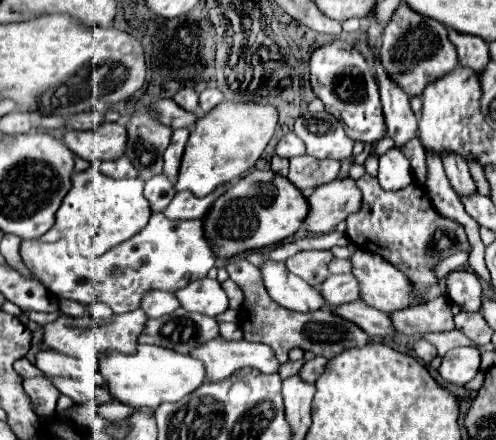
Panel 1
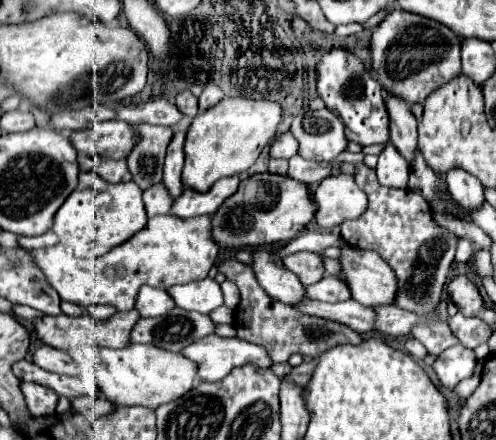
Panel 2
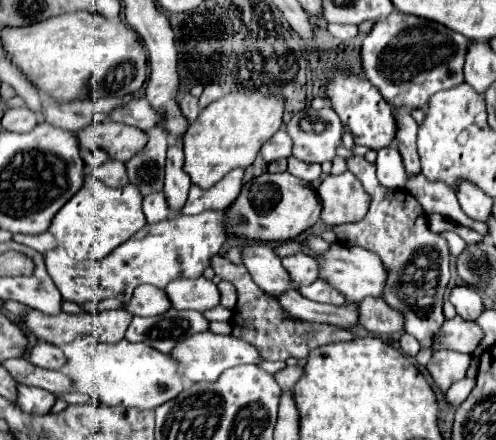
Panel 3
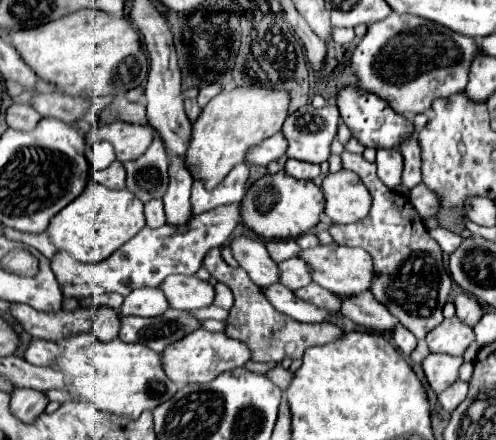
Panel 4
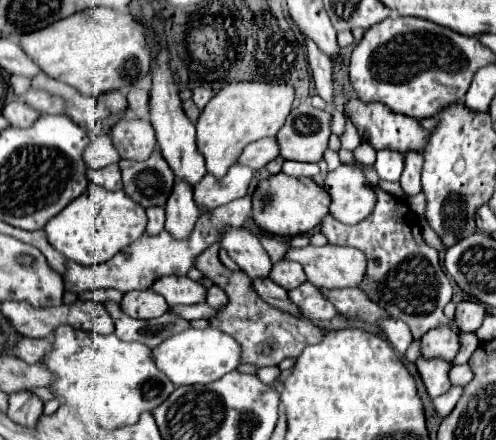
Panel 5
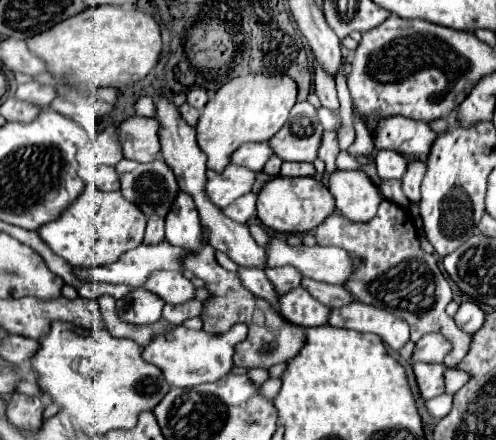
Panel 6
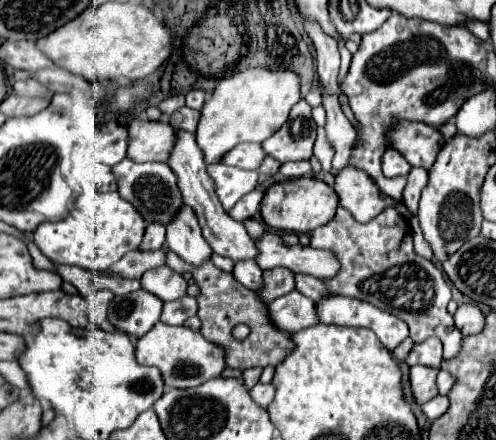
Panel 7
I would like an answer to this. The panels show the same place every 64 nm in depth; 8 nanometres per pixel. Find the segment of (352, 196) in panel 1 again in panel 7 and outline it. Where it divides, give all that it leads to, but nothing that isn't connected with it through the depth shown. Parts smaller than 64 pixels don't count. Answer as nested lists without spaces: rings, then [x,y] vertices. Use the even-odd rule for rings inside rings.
[[[344,168],[336,176],[334,190],[340,198],[340,206],[352,212],[358,222],[368,222],[376,218],[384,208],[396,208],[402,216],[408,214],[404,204],[392,202],[390,196],[384,196],[378,184],[358,168]]]

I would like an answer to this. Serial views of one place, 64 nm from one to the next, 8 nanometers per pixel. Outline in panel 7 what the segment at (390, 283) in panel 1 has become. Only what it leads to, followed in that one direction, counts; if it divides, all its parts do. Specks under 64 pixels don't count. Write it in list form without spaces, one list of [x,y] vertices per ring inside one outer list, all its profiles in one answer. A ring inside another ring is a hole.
[[[266,230],[260,238],[254,240],[258,248],[256,264],[262,270],[270,270],[276,266],[288,268],[292,272],[312,274],[316,278],[330,278],[338,272],[338,260],[328,250],[316,250],[310,246],[286,246],[278,232]]]

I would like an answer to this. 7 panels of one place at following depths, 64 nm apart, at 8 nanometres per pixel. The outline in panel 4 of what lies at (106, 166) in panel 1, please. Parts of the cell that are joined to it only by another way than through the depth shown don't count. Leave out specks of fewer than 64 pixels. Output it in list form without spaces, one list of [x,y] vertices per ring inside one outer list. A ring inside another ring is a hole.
[[[118,160],[112,162],[108,168],[104,168],[100,172],[94,172],[92,176],[94,176],[96,182],[100,182],[106,188],[124,188],[124,180],[126,180],[124,166]]]

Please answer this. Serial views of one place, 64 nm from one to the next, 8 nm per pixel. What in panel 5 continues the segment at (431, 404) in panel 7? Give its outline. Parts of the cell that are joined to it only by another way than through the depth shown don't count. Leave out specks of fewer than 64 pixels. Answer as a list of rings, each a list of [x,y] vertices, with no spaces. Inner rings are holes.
[[[450,388],[446,394],[442,394],[442,396],[434,398],[434,400],[432,400],[432,404],[434,404],[436,414],[438,414],[438,416],[442,416],[442,418],[444,418],[444,416],[448,416],[448,414],[452,412],[452,408],[456,406],[456,402],[458,402],[460,394],[462,394],[462,388]]]

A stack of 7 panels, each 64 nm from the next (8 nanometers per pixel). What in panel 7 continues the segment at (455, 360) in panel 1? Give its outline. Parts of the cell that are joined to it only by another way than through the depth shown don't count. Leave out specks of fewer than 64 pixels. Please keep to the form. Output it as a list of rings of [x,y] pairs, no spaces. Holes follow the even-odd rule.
[[[412,366],[410,368],[410,388],[414,394],[416,404],[426,404],[430,398],[434,398],[438,394],[436,390],[436,368],[428,368],[428,366]]]

